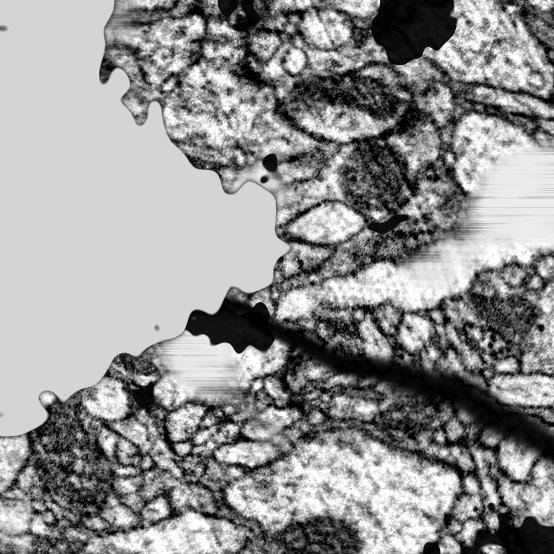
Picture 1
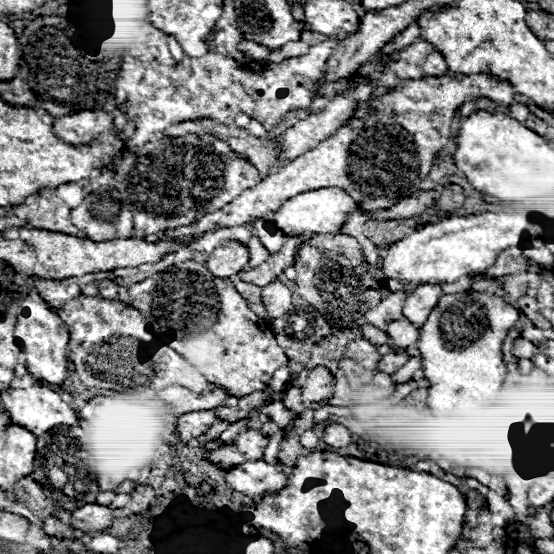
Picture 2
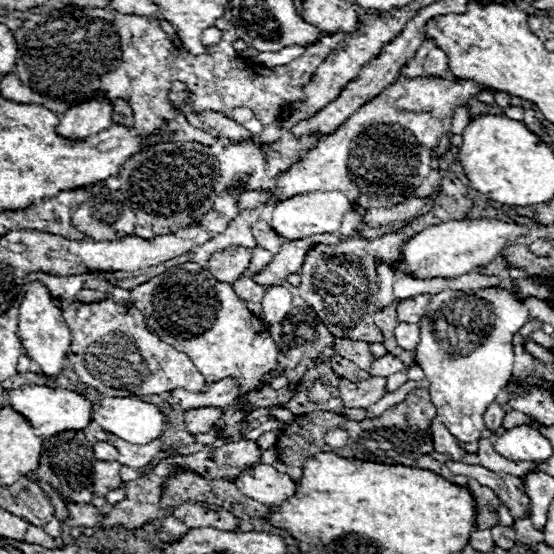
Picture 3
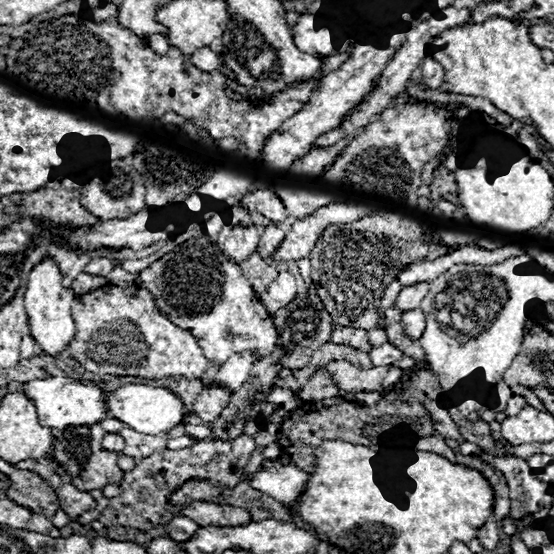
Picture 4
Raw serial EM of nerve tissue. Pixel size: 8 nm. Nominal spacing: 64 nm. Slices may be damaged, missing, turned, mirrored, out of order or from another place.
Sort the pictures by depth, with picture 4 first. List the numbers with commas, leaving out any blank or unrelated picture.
4, 3, 2, 1

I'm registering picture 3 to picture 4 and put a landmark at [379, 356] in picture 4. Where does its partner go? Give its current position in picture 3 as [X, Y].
[375, 369]

